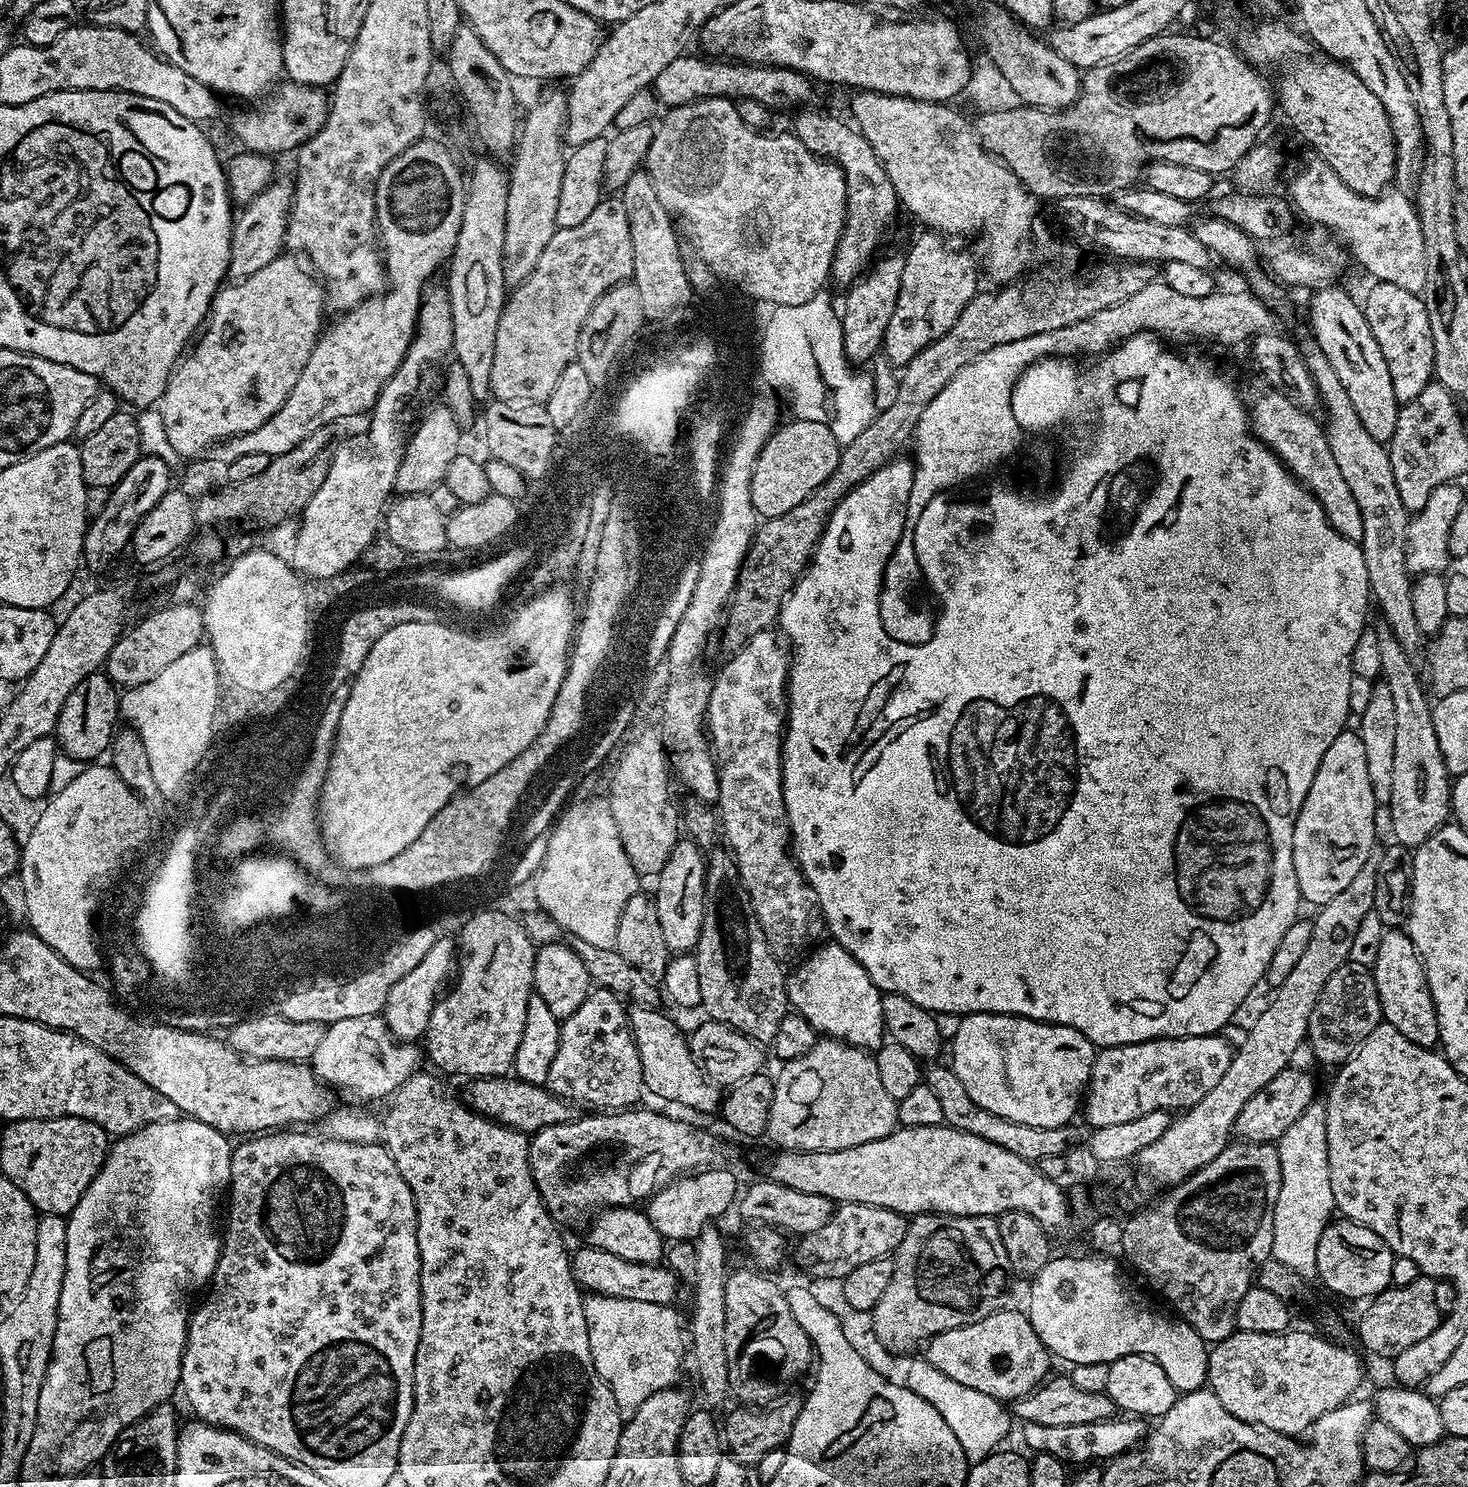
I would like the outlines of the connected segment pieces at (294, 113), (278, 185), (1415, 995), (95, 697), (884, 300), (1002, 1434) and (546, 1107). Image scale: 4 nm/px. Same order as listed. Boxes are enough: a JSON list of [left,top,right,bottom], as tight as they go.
[[232,82,330,158],[228,179,293,282],[1370,931,1440,1048],[54,671,121,762],[839,254,904,366],[902,1358,1014,1465],[466,1076,574,1134]]

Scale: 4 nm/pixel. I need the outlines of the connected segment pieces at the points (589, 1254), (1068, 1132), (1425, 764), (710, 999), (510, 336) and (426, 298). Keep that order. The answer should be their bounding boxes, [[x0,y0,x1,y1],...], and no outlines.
[[570,1247,678,1305],[922,1063,1082,1162],[1373,618,1452,849],[694,846,790,1046],[490,198,634,401],[290,283,452,580]]

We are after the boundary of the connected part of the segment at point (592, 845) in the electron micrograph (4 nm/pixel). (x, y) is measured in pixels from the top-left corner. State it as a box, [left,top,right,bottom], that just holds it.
[534,798,642,948]

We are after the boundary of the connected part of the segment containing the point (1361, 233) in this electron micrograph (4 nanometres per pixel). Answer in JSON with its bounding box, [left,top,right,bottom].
[1290,158,1426,293]

